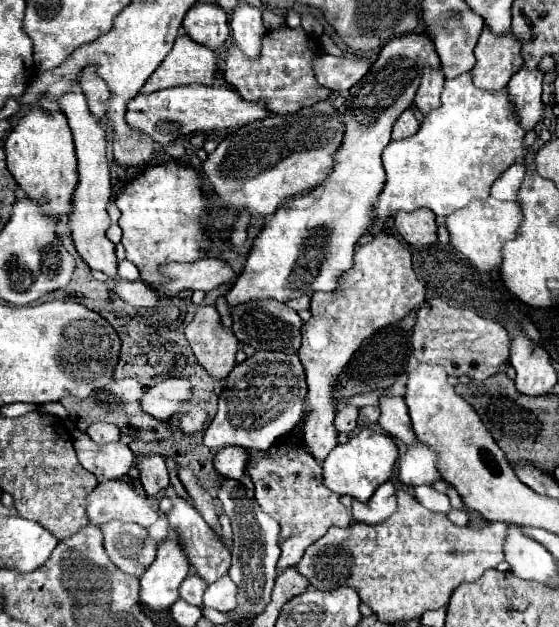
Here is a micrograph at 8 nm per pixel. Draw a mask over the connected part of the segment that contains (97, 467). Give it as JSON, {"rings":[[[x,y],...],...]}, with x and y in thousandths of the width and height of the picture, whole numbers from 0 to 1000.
{"rings":[[[140,683],[129,686],[129,699],[143,740],[157,753],[165,753],[175,766],[218,762],[229,753],[229,746],[240,740],[236,718],[218,705],[175,708]]]}

